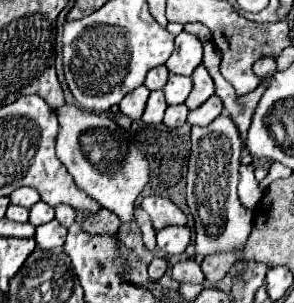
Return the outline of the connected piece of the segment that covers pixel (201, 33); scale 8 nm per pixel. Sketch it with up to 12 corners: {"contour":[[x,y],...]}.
{"contour":[[184,24],[186,32],[196,34],[202,42],[210,40],[204,24]]}

